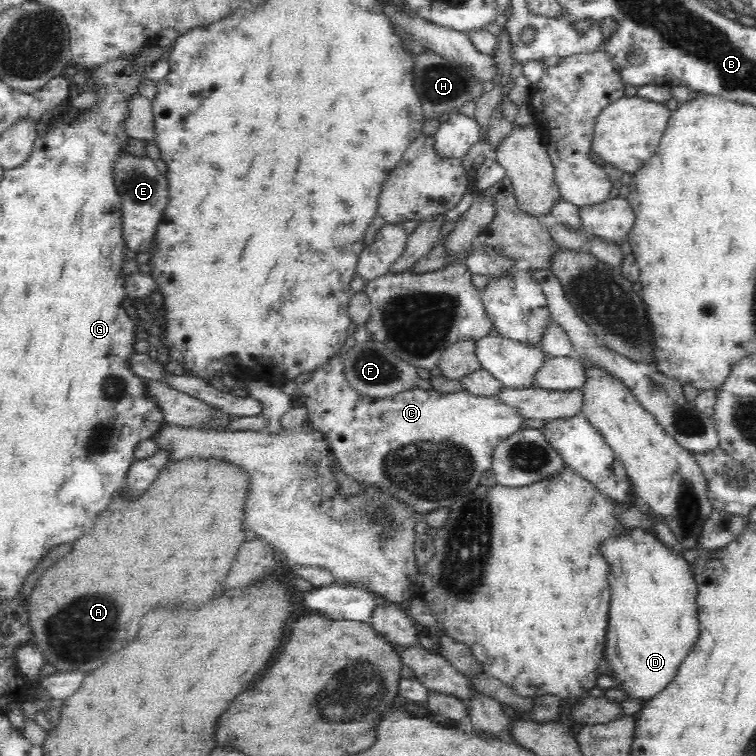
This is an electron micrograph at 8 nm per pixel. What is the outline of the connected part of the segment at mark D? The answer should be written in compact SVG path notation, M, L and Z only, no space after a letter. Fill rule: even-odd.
M622 528L620 532L612 532L612 536L605 537L601 541L600 555L604 557L604 560L608 563L609 573L609 587L611 590L612 598L610 602L610 620L608 620L608 662L607 666L612 670L612 677L618 680L619 688L628 695L628 699L644 699L644 701L650 701L656 694L664 691L666 685L673 680L672 676L676 674L676 670L682 660L690 650L692 650L693 644L696 642L698 632L698 615L696 612L696 596L697 596L697 584L695 581L695 575L691 571L691 565L682 557L682 552L675 548L668 548L661 544L656 539L656 534L652 532L646 532L642 528Z

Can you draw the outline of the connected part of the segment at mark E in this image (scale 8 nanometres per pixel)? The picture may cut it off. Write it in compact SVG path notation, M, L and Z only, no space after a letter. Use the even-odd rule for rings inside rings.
M124 155L115 164L115 184L123 197L124 208L124 241L127 248L135 253L147 252L155 241L156 230L163 220L168 206L169 192L167 178L156 169L155 161L148 157Z

